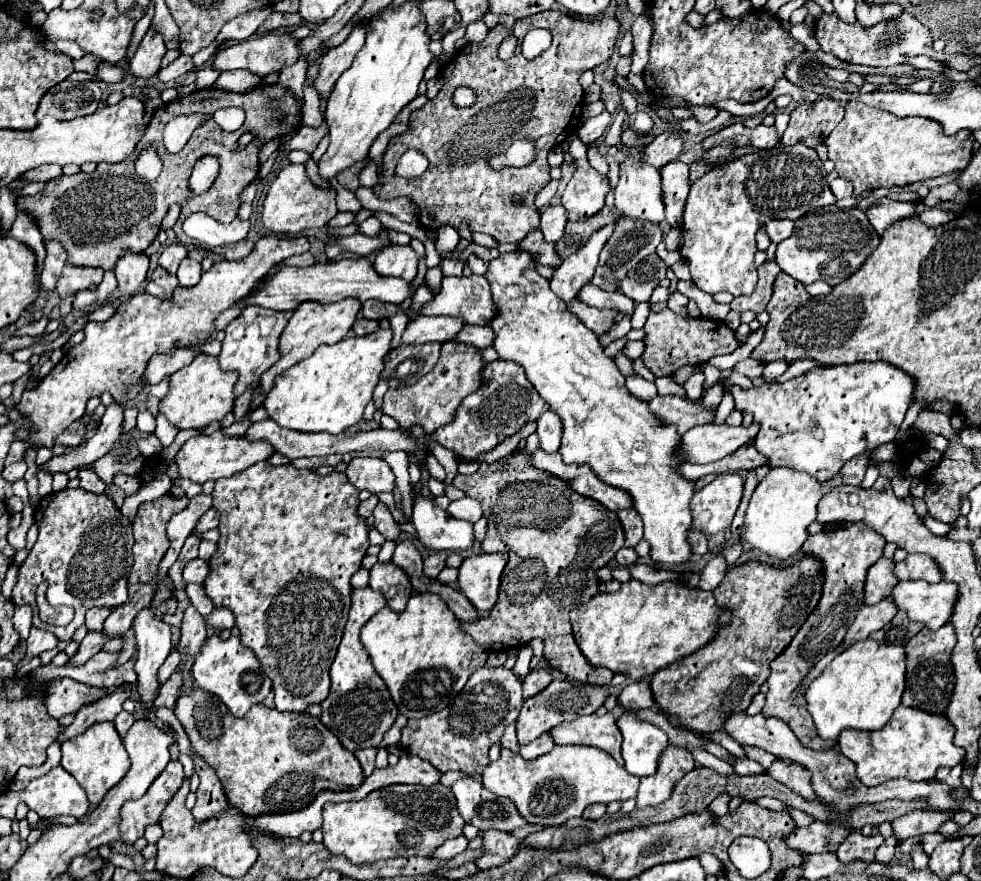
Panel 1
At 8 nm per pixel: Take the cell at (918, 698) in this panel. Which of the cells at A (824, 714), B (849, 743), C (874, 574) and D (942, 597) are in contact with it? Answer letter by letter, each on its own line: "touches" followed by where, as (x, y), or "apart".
A: touches (905, 673)
B: touches (921, 710)
C: apart
D: touches (938, 628)

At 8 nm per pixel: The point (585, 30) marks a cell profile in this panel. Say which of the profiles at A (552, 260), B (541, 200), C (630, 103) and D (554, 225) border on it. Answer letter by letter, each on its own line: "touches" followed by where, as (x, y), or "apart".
A: touches (527, 235)
B: touches (536, 194)
C: apart
D: touches (540, 218)

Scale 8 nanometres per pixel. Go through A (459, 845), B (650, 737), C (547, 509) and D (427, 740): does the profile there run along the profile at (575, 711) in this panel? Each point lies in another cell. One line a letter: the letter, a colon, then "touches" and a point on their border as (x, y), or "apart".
A: apart
B: apart
C: touches (586, 682)
D: touches (520, 710)

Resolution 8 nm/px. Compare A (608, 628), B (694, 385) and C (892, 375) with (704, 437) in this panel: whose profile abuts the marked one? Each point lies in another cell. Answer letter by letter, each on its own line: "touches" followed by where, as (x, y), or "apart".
A: apart
B: apart
C: touches (758, 428)

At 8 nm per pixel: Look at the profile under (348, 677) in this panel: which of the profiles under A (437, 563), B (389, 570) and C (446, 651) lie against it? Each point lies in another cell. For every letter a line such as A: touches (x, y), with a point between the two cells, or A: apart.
A: apart
B: touches (379, 592)
C: touches (373, 665)

